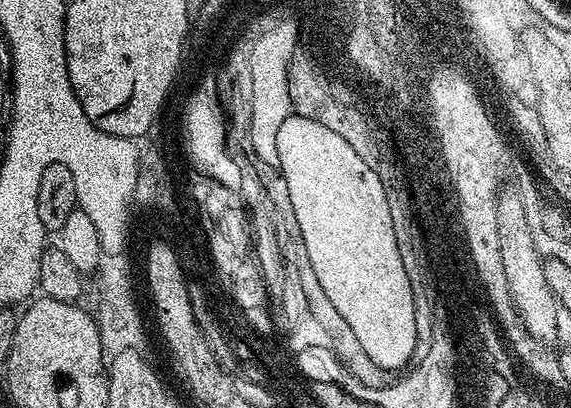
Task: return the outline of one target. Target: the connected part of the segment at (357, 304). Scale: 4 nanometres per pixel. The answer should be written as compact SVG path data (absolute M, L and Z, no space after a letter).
M291 113L283 121L278 131L277 147L279 153L279 175L285 178L283 182L284 190L290 194L291 215L295 222L295 229L301 235L300 244L303 248L304 258L309 258L309 267L313 270L312 277L315 283L322 287L323 293L330 299L331 304L340 309L341 316L344 319L349 319L351 324L351 333L357 335L360 343L365 343L366 350L373 354L373 359L380 364L384 371L391 372L398 367L402 361L400 359L409 359L411 353L417 350L419 346L419 322L415 313L415 301L411 295L411 285L407 282L406 270L402 268L402 258L399 257L398 246L396 245L393 231L390 231L390 216L389 211L385 211L387 205L387 193L383 193L382 184L379 178L374 178L375 171L366 166L363 157L359 157L359 153L355 153L355 149L351 147L343 139L340 131L332 131L327 129L327 125L323 125L319 121L315 121L307 116L301 116L296 113Z

